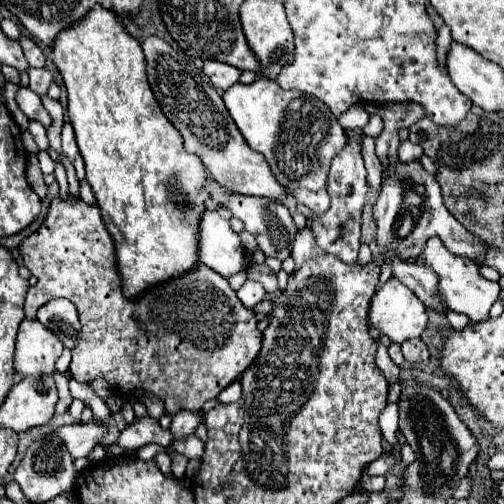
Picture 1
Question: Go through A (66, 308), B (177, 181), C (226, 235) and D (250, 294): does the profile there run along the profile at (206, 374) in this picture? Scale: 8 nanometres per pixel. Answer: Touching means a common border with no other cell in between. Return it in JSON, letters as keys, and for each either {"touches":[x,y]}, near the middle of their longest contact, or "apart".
{"A":{"touches":[76,313]},"B":{"touches":[116,262]},"C":{"touches":[214,270]},"D":{"touches":[241,302]}}

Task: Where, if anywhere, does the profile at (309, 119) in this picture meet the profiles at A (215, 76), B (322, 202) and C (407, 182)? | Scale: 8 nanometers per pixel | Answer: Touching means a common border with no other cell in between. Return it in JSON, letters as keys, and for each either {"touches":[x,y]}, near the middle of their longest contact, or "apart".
{"A":{"touches":[229,87]},"B":{"touches":[308,189]},"C":"apart"}

